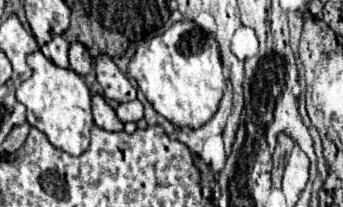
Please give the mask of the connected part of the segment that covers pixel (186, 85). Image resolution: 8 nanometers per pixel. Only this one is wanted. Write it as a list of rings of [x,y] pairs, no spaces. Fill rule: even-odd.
[[[193,21],[173,23],[163,35],[140,43],[129,61],[127,73],[137,81],[153,109],[175,127],[197,129],[207,123],[219,109],[227,87],[217,41]]]

